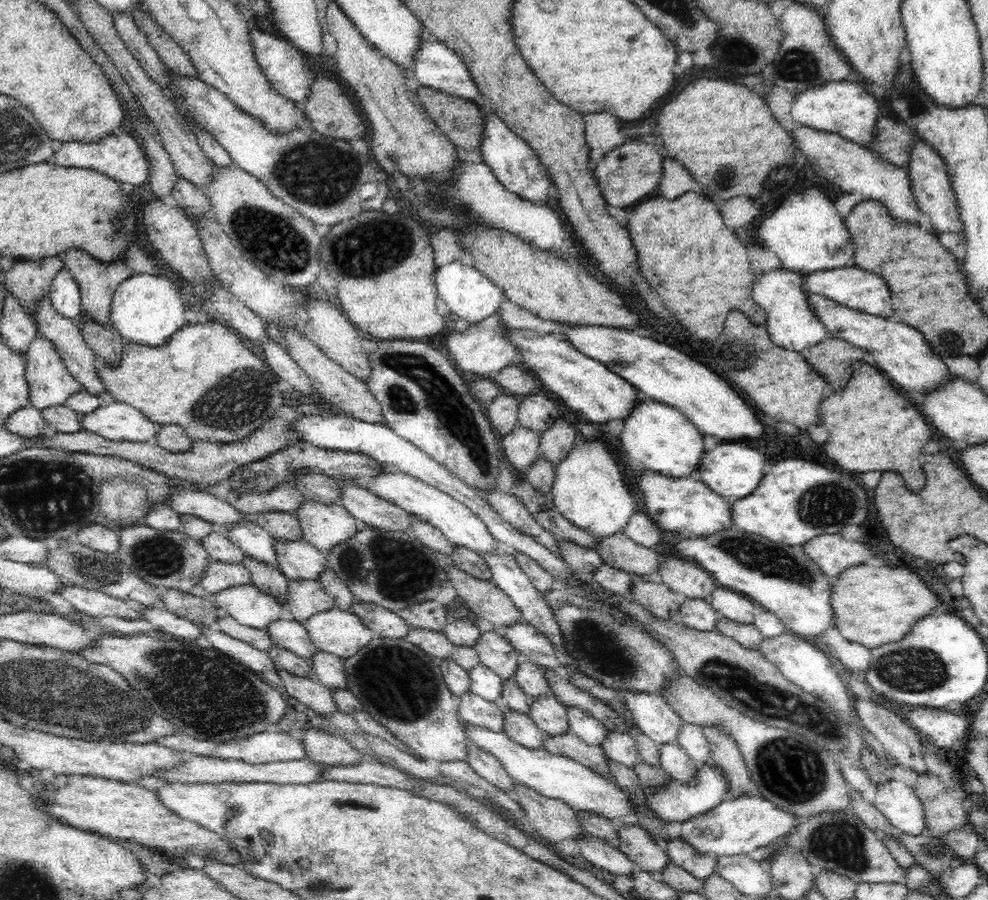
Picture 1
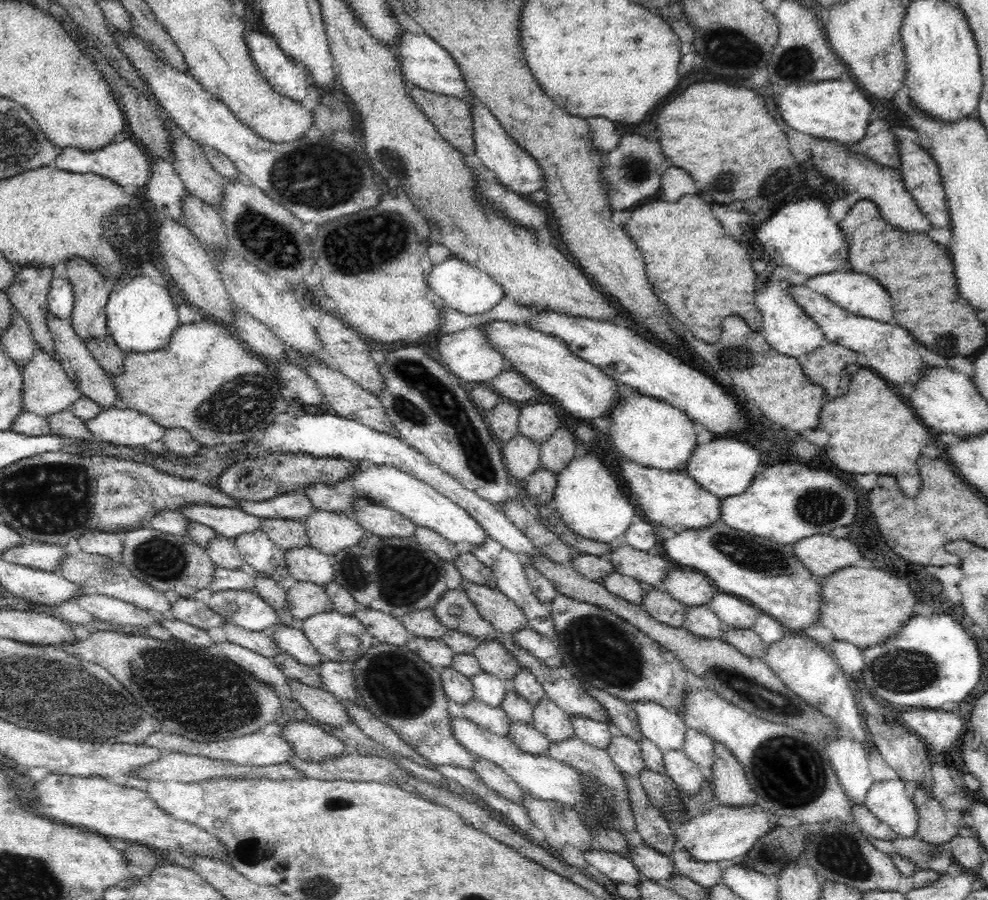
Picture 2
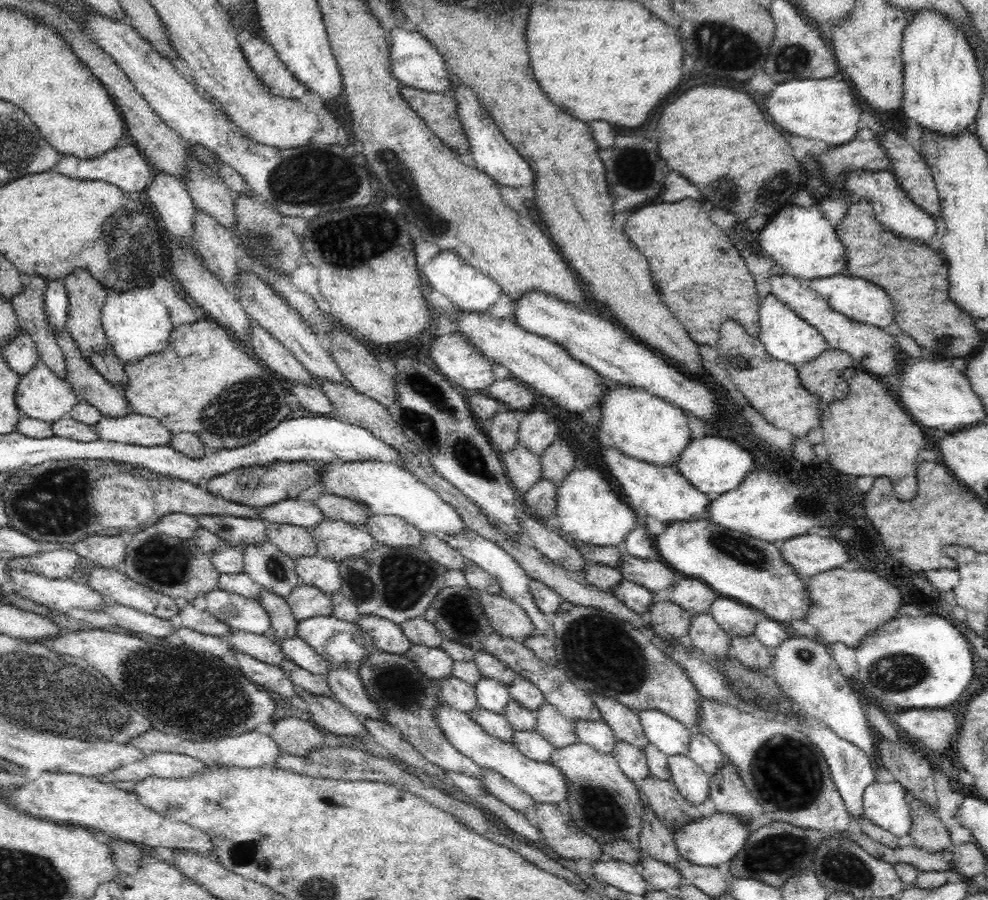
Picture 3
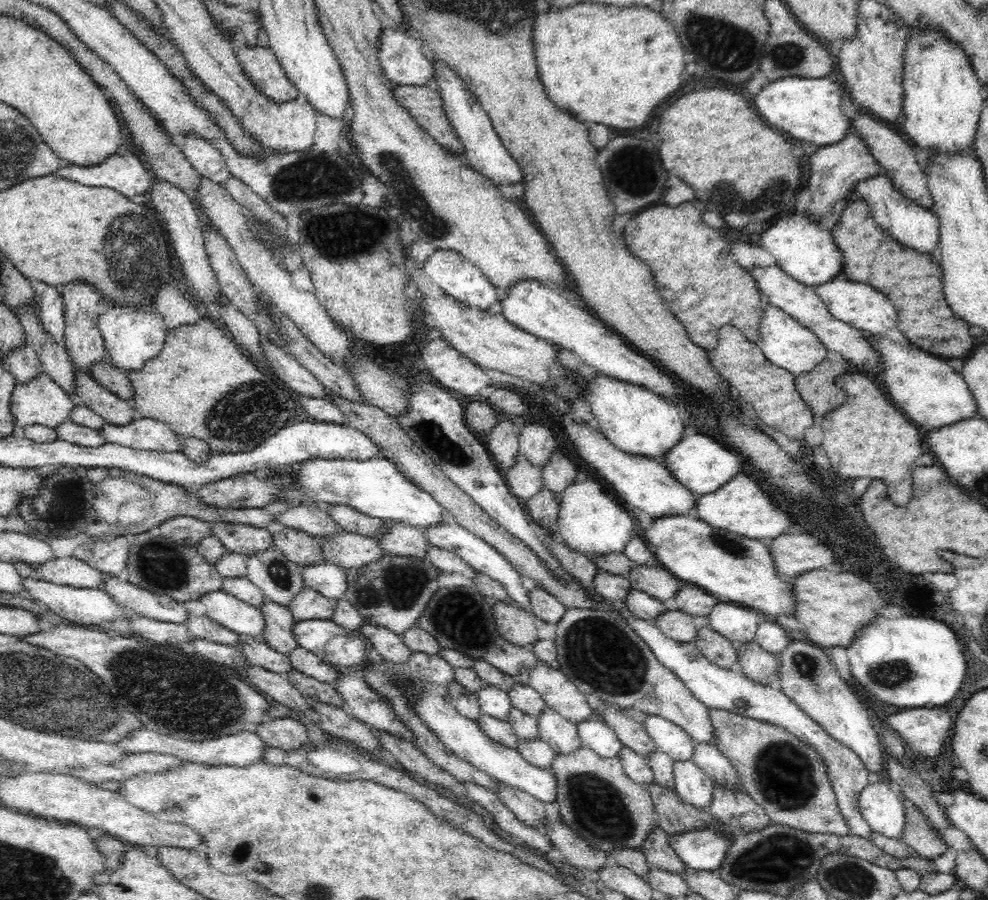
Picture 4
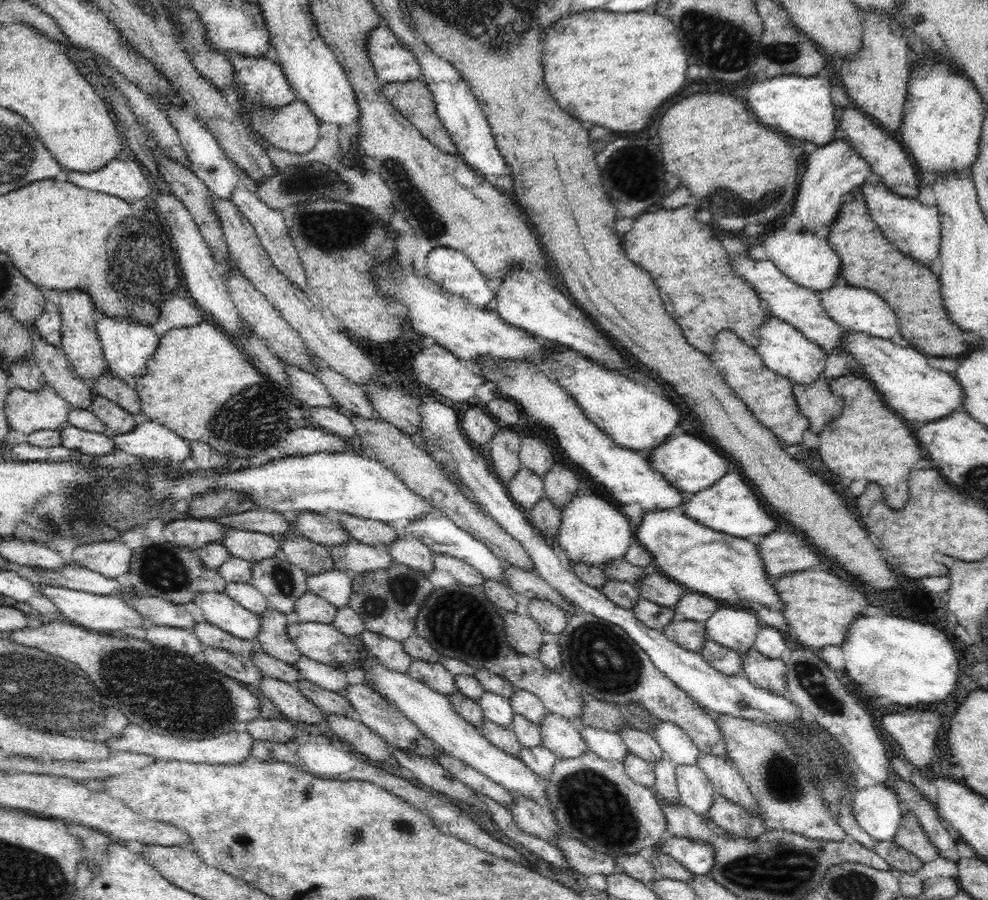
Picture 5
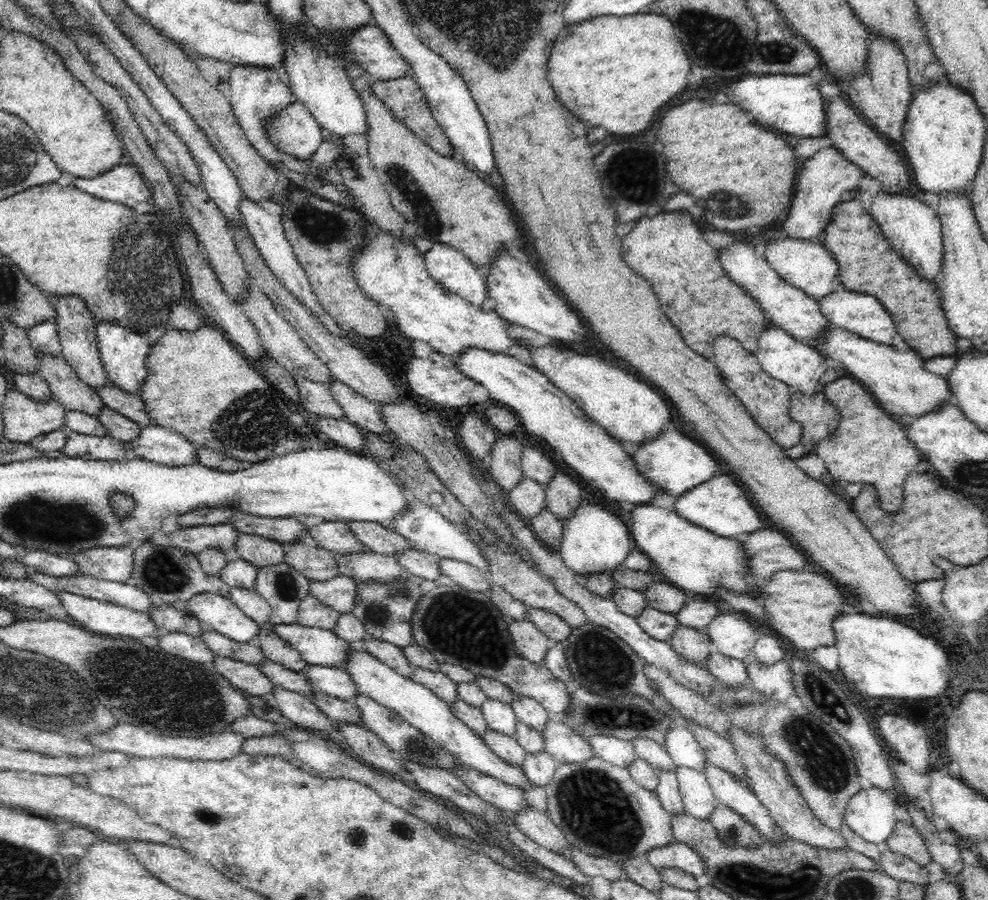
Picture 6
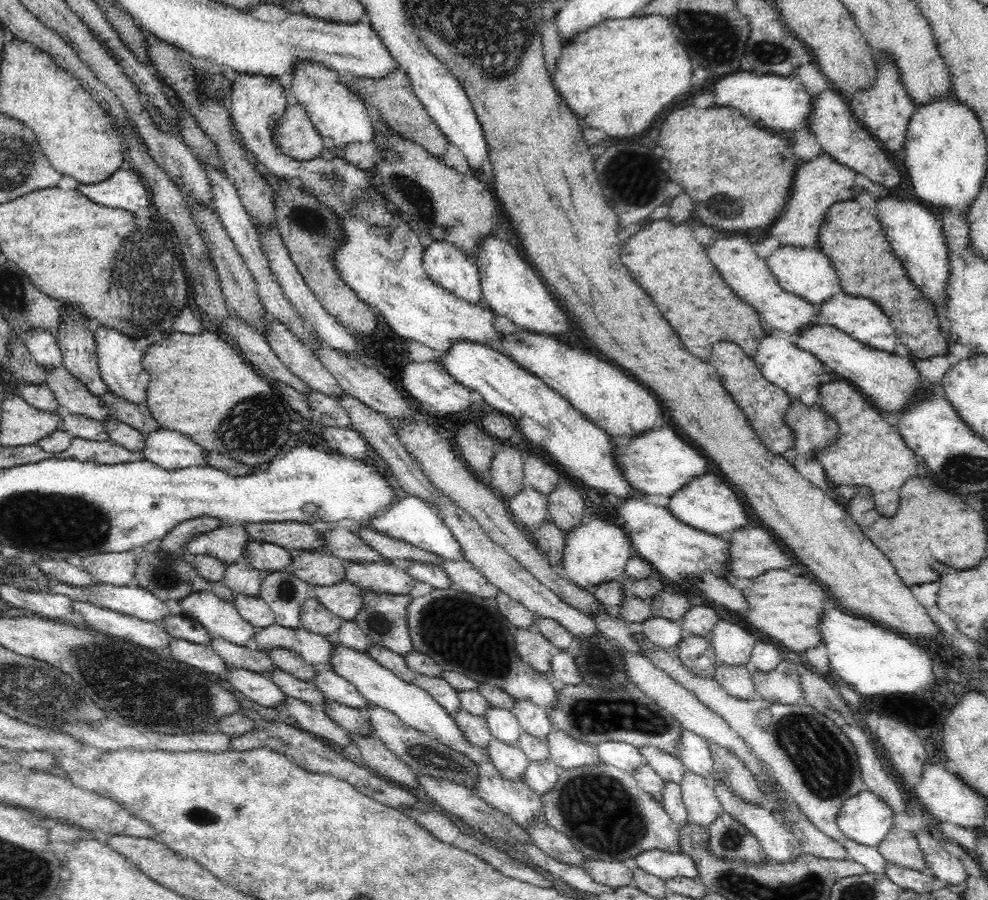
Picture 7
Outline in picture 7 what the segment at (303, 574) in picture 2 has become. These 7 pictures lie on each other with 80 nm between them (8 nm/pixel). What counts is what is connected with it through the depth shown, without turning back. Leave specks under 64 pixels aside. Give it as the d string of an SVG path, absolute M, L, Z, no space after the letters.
M344 580L333 586L316 586L316 599L342 621L355 621L364 607L363 590Z

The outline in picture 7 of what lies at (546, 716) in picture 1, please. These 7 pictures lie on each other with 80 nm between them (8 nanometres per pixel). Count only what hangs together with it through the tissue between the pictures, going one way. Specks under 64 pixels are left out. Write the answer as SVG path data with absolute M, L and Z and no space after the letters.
M553 729L546 741L549 746L549 760L559 768L570 770L601 762L596 745L576 740L561 730Z

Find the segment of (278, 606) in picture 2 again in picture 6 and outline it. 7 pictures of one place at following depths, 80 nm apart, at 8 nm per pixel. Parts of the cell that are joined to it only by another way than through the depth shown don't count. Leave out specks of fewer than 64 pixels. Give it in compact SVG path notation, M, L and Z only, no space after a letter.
M271 620L260 625L260 632L257 636L260 640L262 652L272 662L277 662L284 668L303 674L307 662L301 657L296 648L273 633L274 625L277 624L272 624Z

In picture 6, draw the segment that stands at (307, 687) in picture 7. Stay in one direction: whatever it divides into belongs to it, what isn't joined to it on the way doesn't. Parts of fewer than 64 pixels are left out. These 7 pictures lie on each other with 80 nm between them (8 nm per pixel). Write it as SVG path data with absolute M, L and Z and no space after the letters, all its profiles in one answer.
M268 658L262 662L259 667L275 686L281 686L284 691L298 693L302 696L310 697L315 690L311 683L304 677L302 673L296 673L289 668L284 668L277 662L272 662Z

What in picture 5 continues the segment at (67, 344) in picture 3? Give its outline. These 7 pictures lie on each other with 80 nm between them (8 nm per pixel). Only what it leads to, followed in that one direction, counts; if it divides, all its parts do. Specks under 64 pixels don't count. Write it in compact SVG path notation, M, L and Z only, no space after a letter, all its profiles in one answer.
M95 394L90 410L107 426L108 430L114 434L124 434L134 430L138 424L146 422L147 418L143 414L130 414L117 404L110 402L107 398Z

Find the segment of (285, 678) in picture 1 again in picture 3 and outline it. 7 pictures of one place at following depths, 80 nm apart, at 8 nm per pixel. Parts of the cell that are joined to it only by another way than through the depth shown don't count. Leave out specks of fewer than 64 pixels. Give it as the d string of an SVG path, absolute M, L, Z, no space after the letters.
M296 687L297 695L306 702L313 720L336 737L337 741L353 741L355 736L364 736L366 727L357 714L346 708L340 701L332 700L329 696L310 694Z

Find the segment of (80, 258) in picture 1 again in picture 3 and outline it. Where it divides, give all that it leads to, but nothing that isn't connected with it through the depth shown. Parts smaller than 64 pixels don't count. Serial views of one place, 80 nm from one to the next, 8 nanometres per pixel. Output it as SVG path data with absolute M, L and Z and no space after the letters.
M72 270L61 281L66 287L68 295L68 316L66 329L76 343L84 358L91 358L94 352L102 352L108 345L107 336L102 327L101 306L109 293L109 289L102 286L87 270Z

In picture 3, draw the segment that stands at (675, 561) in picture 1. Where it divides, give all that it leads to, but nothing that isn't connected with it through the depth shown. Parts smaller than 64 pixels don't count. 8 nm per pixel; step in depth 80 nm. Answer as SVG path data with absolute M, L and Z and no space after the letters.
M678 572L675 576L676 583L662 593L653 593L653 601L670 601L692 616L710 612L711 605L719 598L717 592L700 579L684 577Z

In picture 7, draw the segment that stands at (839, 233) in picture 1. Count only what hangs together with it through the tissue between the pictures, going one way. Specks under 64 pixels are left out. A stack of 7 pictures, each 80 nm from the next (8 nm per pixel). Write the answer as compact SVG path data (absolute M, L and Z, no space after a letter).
M778 246L778 248L766 258L771 273L778 284L790 294L803 298L813 305L823 304L836 296L840 290L840 282L836 276L836 270L828 262L828 258L816 250L816 246L798 248L797 246Z

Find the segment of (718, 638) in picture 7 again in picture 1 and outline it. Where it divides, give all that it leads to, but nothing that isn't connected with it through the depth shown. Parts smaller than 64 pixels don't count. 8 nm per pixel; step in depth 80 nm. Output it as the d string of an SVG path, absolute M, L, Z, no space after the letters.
M716 587L706 600L721 617L740 624L753 624L762 611L756 603L728 588Z

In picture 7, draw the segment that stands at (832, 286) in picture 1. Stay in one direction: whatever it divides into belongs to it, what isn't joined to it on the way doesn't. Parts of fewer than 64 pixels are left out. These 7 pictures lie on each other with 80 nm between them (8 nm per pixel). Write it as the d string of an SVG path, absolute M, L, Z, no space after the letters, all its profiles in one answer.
M842 290L832 296L830 300L820 304L821 315L826 319L826 325L835 327L837 330L848 334L850 338L873 348L874 350L883 350L884 352L894 352L896 338L891 320L884 314L884 311L869 298L860 296L848 296Z

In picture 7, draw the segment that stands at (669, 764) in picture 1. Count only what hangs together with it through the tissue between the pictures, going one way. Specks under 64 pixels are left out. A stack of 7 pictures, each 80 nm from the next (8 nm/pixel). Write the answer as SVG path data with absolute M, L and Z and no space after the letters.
M686 770L680 785L690 823L709 828L724 813L714 789L709 786L704 776Z

